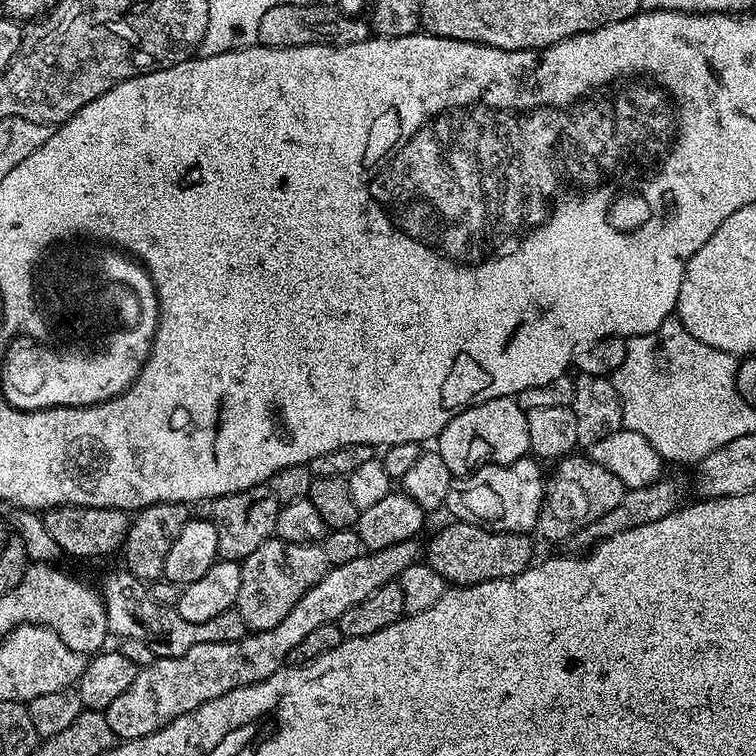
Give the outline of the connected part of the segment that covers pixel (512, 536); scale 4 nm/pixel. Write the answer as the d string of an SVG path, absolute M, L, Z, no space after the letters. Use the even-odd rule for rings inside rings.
M449 522L429 544L426 544L426 562L449 585L481 584L491 580L509 580L522 574L534 563L532 536L525 533L492 532L474 524Z

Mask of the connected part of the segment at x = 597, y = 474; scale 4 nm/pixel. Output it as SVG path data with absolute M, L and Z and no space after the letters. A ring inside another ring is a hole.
M580 455L564 457L553 467L556 469L552 477L551 474L547 477L535 531L541 532L548 540L568 541L575 532L590 526L590 522L598 522L602 514L610 514L610 510L614 510L614 506L618 506L624 497L624 484L609 468L594 462L587 455Z

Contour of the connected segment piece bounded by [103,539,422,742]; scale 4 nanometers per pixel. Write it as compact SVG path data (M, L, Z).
M419 539L398 542L377 552L365 551L363 556L350 562L331 565L326 575L310 586L302 598L298 598L298 606L294 606L294 610L290 610L290 614L286 614L286 618L270 630L246 634L241 640L224 638L211 644L195 644L181 656L157 658L152 664L139 669L134 682L130 682L130 686L104 709L110 730L114 730L117 741L137 740L154 734L174 718L190 714L190 710L230 690L270 678L285 667L290 650L294 650L302 638L307 638L318 626L337 623L350 606L366 602L374 590L399 581L400 575L421 559L420 543Z

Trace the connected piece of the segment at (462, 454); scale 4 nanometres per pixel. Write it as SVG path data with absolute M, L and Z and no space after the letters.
M511 396L490 398L486 402L462 410L462 414L450 418L450 422L446 422L446 426L440 431L434 448L439 452L442 462L446 462L446 470L450 470L453 477L469 476L476 469L486 467L488 464L512 464L518 459L527 457L530 452L528 413Z

